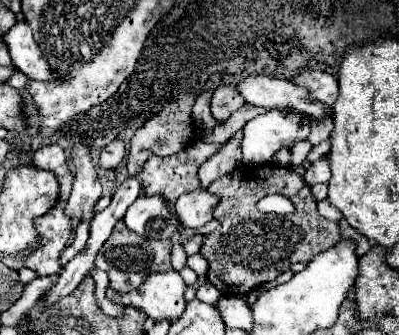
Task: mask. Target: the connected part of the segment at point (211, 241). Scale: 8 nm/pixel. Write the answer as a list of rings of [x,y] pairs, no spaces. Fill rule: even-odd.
[[[240,163],[232,173],[226,173],[222,177],[218,177],[216,181],[212,181],[208,191],[214,195],[220,195],[220,203],[214,209],[214,219],[220,221],[220,229],[216,229],[204,237],[200,253],[208,261],[208,275],[206,275],[208,281],[214,283],[222,295],[246,295],[256,285],[274,281],[280,273],[288,271],[290,265],[300,263],[300,261],[308,263],[318,253],[324,253],[326,249],[330,249],[332,245],[336,245],[340,241],[338,223],[328,221],[318,213],[316,199],[312,197],[310,187],[290,167],[280,167],[280,165],[272,165],[272,163],[270,165],[242,165]],[[270,193],[286,195],[294,203],[296,211],[290,215],[260,213],[256,209],[256,203],[258,203],[258,199],[262,199]]]

